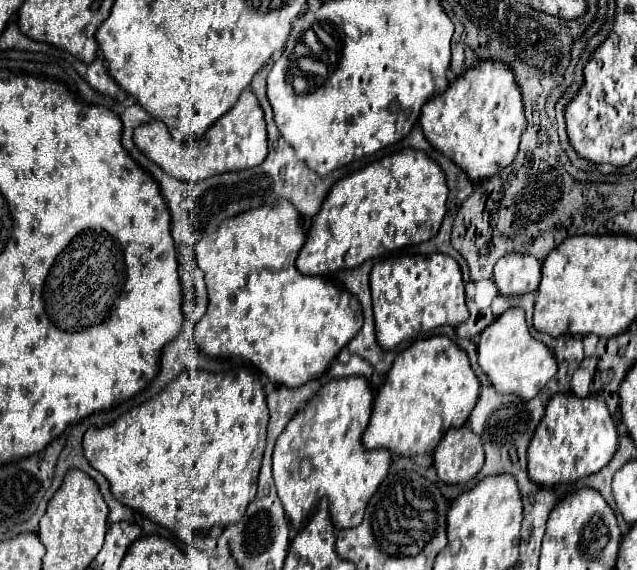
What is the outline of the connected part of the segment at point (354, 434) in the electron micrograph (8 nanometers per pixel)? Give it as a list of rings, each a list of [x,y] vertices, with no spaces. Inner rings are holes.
[[[340,377],[330,379],[316,397],[312,397],[302,411],[298,411],[284,427],[274,445],[272,473],[278,497],[284,505],[294,529],[302,529],[308,523],[316,503],[326,497],[332,523],[338,529],[358,527],[364,517],[364,509],[378,485],[386,479],[392,463],[392,455],[386,449],[366,449],[362,435],[370,423],[372,413],[372,389],[366,377]],[[304,457],[312,459],[312,473],[306,481],[298,477],[298,465]]]

